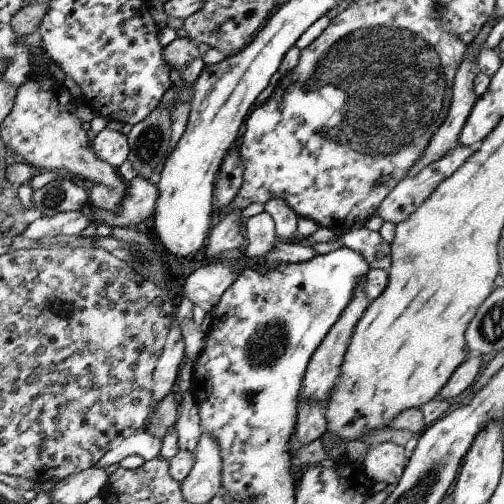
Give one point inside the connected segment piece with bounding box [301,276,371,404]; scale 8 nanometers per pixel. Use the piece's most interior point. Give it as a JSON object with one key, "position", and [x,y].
{"position":[323,369]}

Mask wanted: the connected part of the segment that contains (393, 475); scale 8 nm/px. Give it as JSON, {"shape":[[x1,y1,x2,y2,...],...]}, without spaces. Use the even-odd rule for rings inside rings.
{"shape":[[383,443,370,448,362,464,363,471,374,481,396,484,408,462,406,449,394,443]]}

